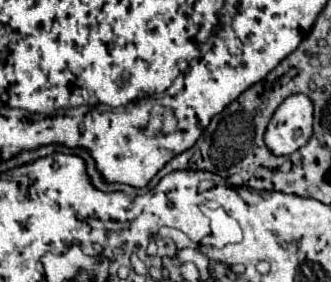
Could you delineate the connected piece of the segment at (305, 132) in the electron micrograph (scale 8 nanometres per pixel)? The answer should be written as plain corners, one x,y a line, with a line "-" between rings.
305,94
289,96
273,114
265,132
265,144
277,156
305,146
313,134
313,104

